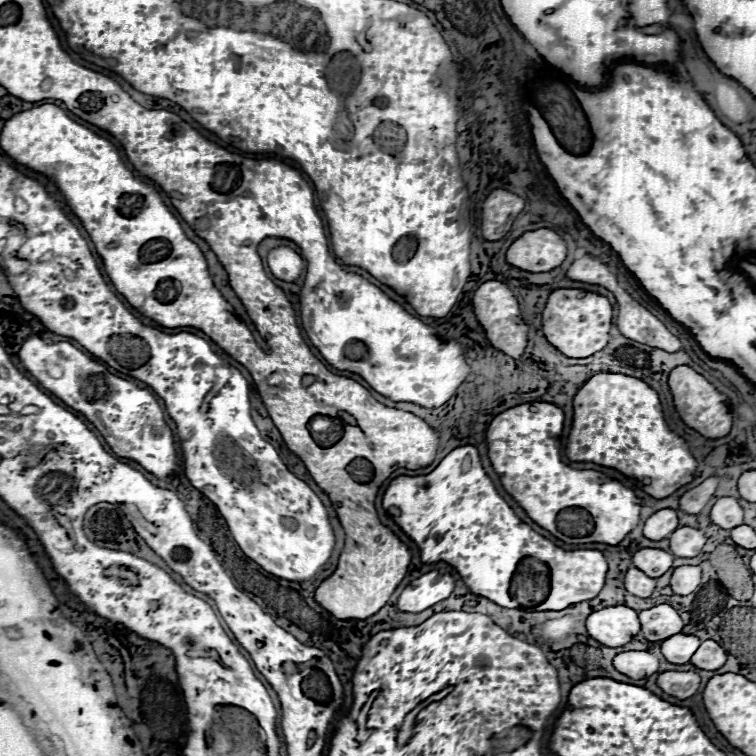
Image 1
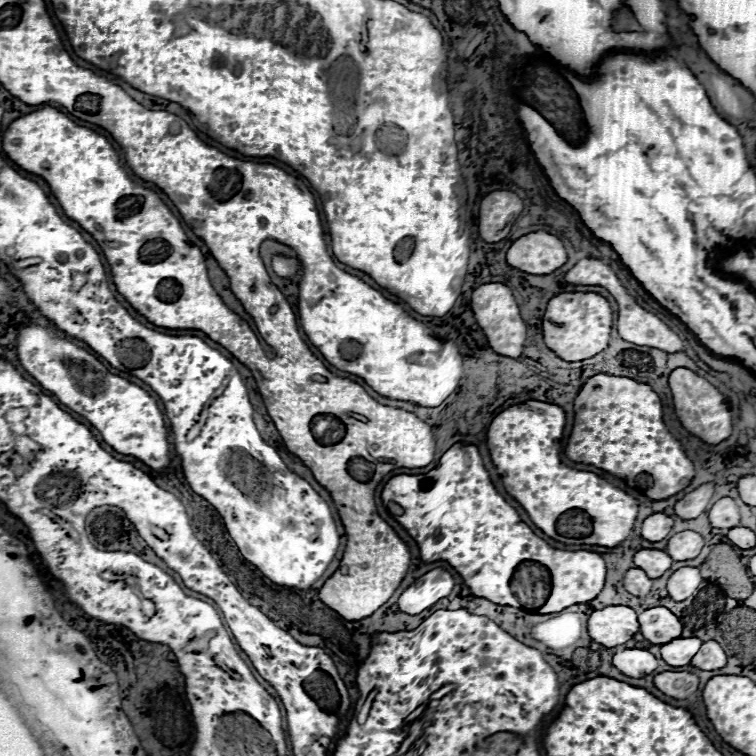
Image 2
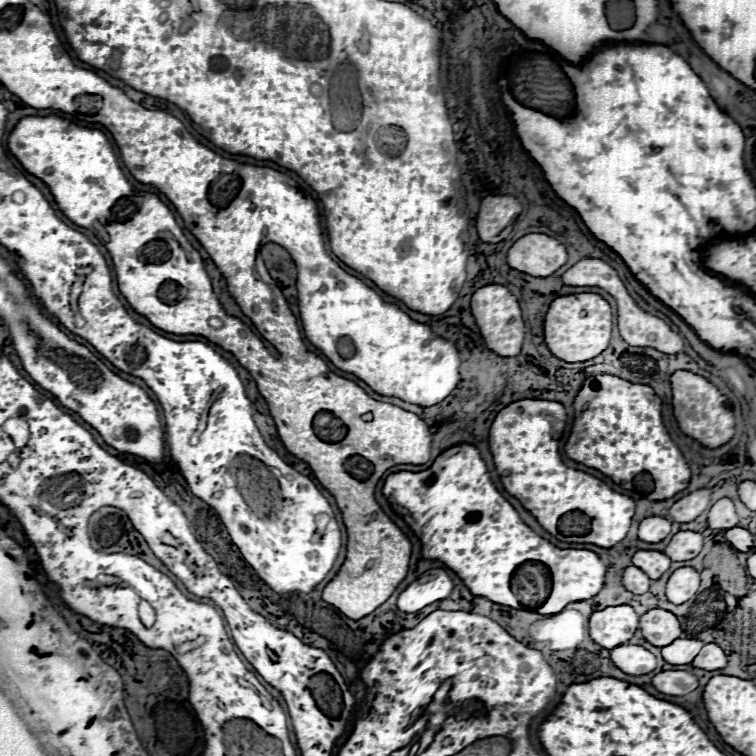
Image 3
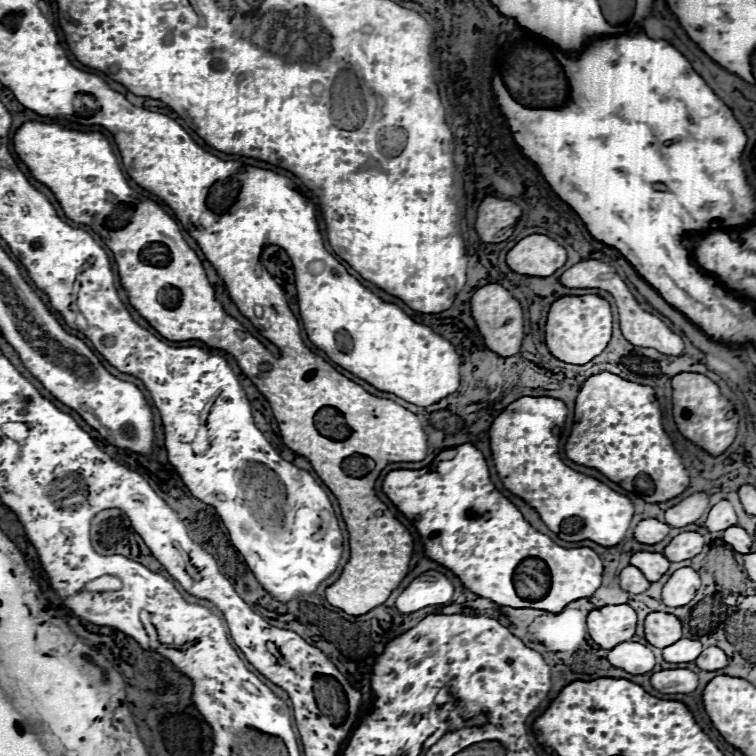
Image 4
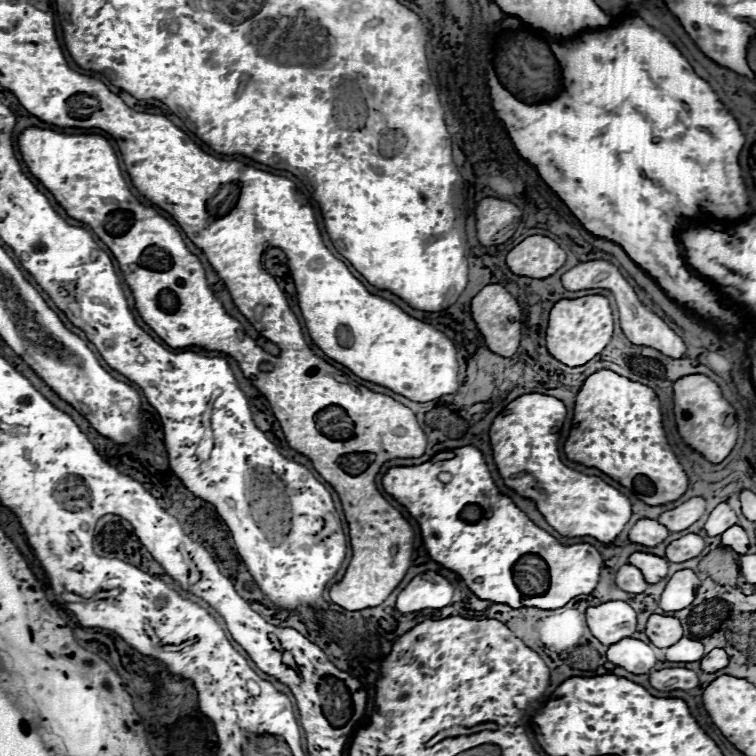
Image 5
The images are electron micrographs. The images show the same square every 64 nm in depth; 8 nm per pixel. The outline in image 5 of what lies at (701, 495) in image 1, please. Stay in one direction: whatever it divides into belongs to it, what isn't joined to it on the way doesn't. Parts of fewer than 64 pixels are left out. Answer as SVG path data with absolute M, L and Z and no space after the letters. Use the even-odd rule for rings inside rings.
M690 498L688 502L680 504L674 510L664 512L658 522L664 524L670 532L682 532L686 528L690 528L702 514L706 508L706 500L704 498Z

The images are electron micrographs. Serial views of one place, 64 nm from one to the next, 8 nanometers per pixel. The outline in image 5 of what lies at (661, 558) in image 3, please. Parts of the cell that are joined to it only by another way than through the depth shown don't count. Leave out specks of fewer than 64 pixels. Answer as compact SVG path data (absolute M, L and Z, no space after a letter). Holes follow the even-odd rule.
M634 552L628 560L632 566L640 568L644 574L644 580L648 580L648 584L656 584L660 582L666 572L668 572L668 562L664 558L658 558L654 554L646 554L646 552Z

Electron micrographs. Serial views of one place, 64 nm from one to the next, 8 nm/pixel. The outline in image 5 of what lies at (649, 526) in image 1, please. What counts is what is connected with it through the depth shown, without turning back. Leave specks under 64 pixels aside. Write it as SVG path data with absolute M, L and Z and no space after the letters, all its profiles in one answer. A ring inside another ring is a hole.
M650 518L638 520L628 532L628 540L642 546L658 546L666 536L668 536L668 530Z

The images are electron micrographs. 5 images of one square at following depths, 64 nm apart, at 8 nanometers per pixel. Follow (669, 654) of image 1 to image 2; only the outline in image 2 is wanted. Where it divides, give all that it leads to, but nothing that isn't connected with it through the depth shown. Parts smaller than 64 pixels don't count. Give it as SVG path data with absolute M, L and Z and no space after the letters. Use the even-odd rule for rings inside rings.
M674 638L662 646L662 660L670 666L686 666L700 650L700 638Z

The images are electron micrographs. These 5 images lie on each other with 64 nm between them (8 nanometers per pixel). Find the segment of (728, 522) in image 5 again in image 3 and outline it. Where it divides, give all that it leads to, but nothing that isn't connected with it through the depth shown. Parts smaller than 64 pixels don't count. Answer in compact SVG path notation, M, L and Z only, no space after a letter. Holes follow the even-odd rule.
M722 498L710 508L708 526L712 530L728 530L728 528L738 526L738 514L736 514L736 508L734 508L732 500Z

